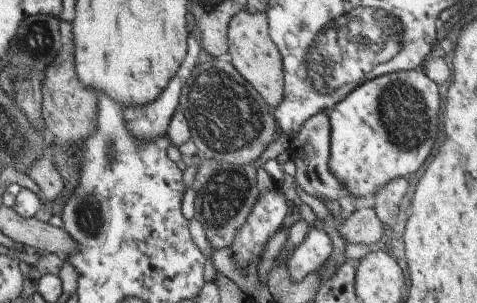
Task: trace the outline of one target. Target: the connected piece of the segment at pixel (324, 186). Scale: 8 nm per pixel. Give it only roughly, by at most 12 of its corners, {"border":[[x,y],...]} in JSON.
{"border":[[329,111],[291,139],[306,193],[338,200],[347,188],[331,171]]}

